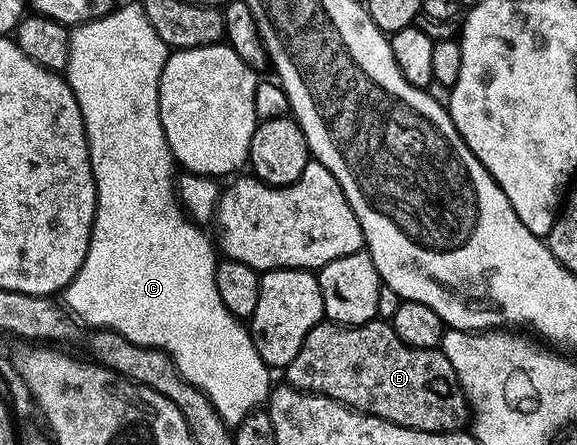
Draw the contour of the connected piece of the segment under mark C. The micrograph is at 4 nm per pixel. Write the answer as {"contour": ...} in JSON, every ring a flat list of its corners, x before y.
{"contour":[[112,17,97,18,93,22,82,22,69,35,69,64,67,67,67,81,74,94,77,95,77,103,83,112,85,121,85,135,89,141,89,159,93,165,93,178,97,182,97,218,93,221,93,235,89,241,89,251,81,270,74,276,72,282,63,291,63,302,70,314,76,316,89,328,104,328,115,330,127,340,131,340,136,346,151,346,154,350,164,350,177,365,177,371,181,377,195,388,202,390,212,400,213,406,219,412,219,416,230,428,236,426,245,419,249,411,260,407,268,399,271,393,271,381,269,382,270,367,264,360,253,343,253,335,247,329,242,319,231,316,227,308,223,308,223,300,219,300,219,288,215,288,215,272,217,271,218,255,215,246,201,235,202,227,191,220,178,201,175,189,175,159,169,151,169,145,163,132,163,124,159,120,159,80,165,67,167,47,151,28,151,24,144,20,138,22,113,22]]}

